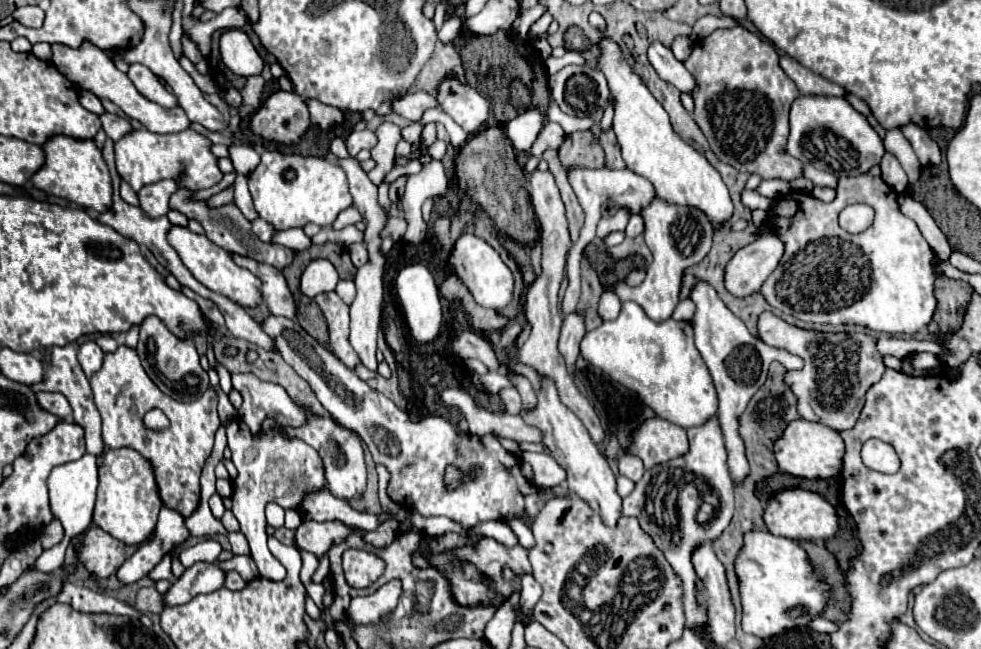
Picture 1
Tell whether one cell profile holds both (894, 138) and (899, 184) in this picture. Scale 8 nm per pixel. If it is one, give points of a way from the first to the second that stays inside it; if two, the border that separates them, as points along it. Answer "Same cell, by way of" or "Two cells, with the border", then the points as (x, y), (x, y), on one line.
Two cells, with the border (886, 152), (890, 152), (899, 160), (903, 170), (907, 173), (908, 185)

